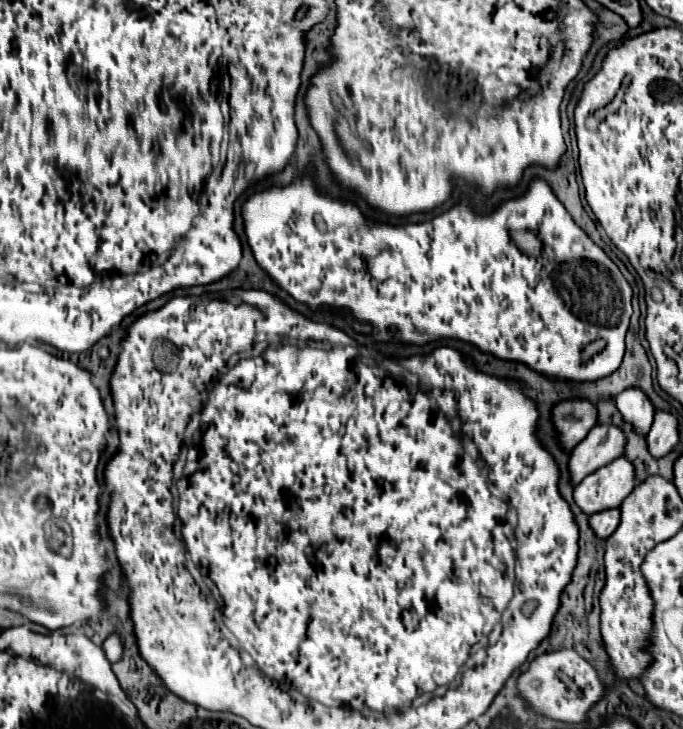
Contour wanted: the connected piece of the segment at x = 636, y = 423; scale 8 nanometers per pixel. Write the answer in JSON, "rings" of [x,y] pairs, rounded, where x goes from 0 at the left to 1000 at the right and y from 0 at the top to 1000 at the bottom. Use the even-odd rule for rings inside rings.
{"rings":[[[919,532],[911,540],[905,540],[902,560],[908,562],[914,579],[925,582],[931,595],[937,598],[949,595],[955,584],[955,573],[958,573],[958,560],[955,560],[952,546],[943,543],[937,532]]]}

